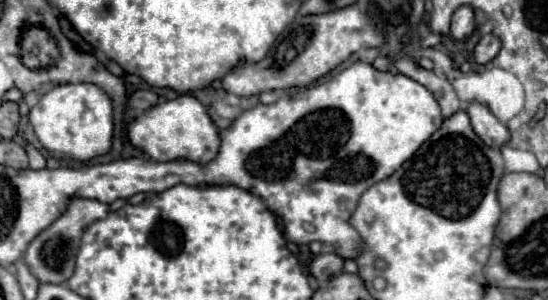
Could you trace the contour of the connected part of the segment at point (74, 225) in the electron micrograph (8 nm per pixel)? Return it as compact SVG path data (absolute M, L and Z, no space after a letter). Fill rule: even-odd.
M72 198L66 212L54 220L48 228L44 228L28 246L24 260L30 266L30 272L40 280L40 282L50 282L50 284L62 284L66 282L72 272L74 272L74 260L80 248L82 232L86 226L90 226L94 220L102 220L102 216L108 216L110 206L98 200L88 200L88 198Z

